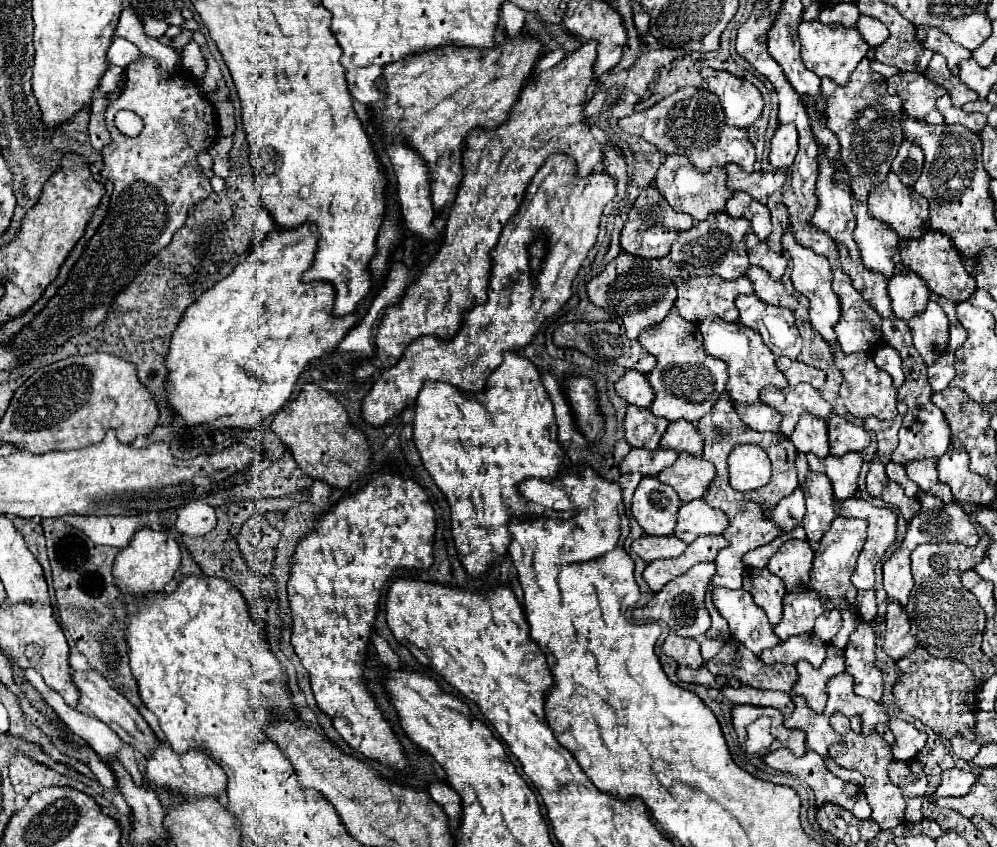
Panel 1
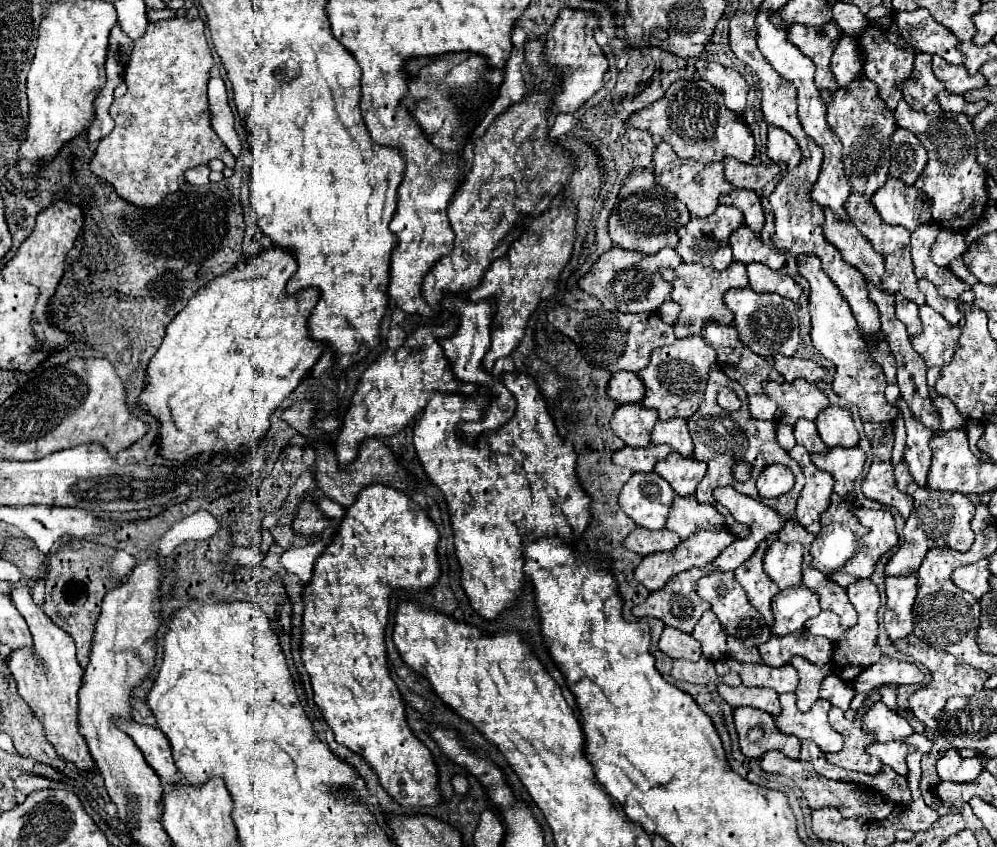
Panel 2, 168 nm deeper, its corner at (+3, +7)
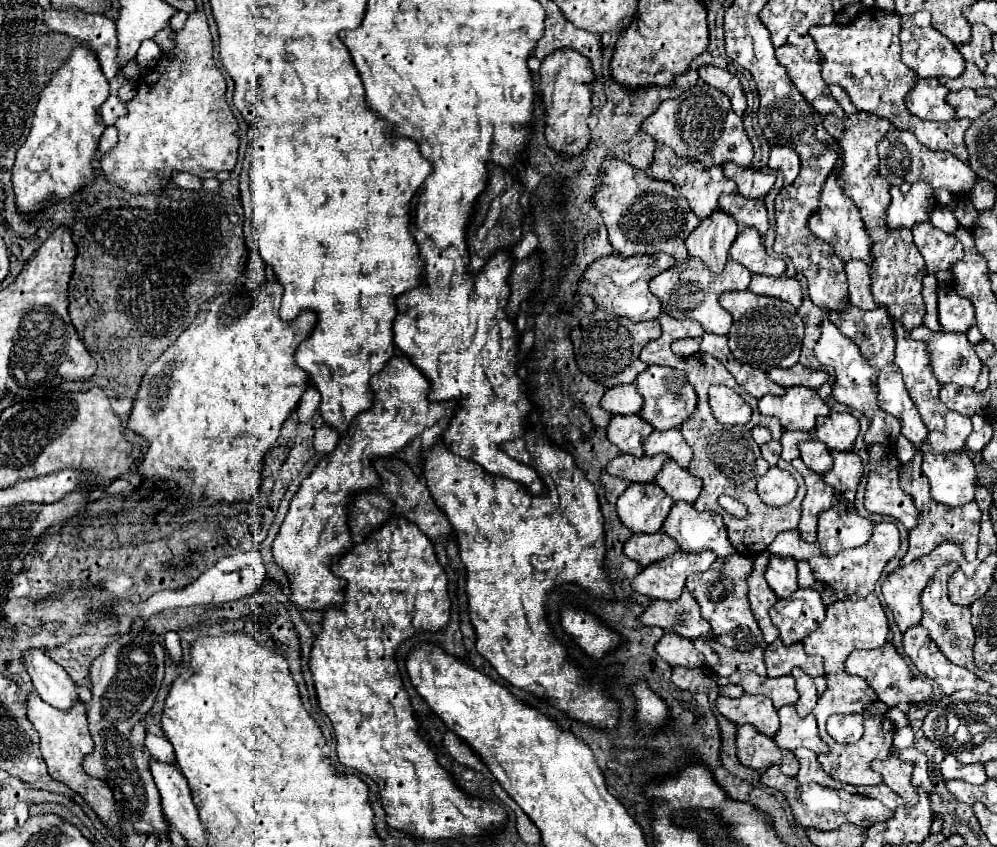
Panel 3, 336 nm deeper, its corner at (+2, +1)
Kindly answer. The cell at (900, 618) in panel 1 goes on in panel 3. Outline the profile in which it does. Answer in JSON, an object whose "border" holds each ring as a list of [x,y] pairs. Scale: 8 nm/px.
{"border":[[[944,541],[944,543],[940,543],[932,553],[928,553],[928,555],[924,555],[924,557],[912,561],[910,565],[896,567],[896,569],[884,579],[884,583],[882,583],[882,595],[884,595],[884,599],[886,599],[886,603],[888,603],[888,607],[892,609],[894,619],[896,619],[896,623],[898,623],[898,627],[900,627],[902,633],[904,633],[910,625],[916,625],[916,623],[922,619],[920,595],[922,595],[922,591],[926,589],[928,581],[934,577],[936,569],[938,569],[940,565],[946,565],[946,563],[958,563],[958,567],[962,567],[962,571],[964,571],[966,575],[972,575],[972,573],[976,571],[976,567],[978,567],[980,561],[978,561],[978,559],[976,559],[976,561],[966,561],[964,555],[962,555],[962,549],[960,549],[956,543]]]}

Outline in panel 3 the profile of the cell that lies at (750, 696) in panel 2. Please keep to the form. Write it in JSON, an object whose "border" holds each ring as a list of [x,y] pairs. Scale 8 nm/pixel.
{"border":[[[742,695],[740,699],[718,697],[716,707],[734,725],[752,725],[766,737],[774,737],[778,731],[778,713],[772,701],[768,701],[768,697],[752,695]]]}

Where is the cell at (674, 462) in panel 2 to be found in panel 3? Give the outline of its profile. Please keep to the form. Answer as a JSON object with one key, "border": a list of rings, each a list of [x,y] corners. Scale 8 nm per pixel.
{"border":[[[668,459],[656,477],[656,485],[660,485],[674,501],[694,503],[702,491],[702,481],[690,475],[686,469],[678,467],[676,461]]]}

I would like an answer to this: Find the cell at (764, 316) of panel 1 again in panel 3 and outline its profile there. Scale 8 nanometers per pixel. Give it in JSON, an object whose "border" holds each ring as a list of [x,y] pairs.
{"border":[[[748,289],[728,291],[720,295],[720,305],[734,317],[732,329],[728,333],[728,345],[736,361],[762,371],[770,371],[776,367],[792,367],[798,363],[804,323],[792,305],[774,297],[754,295]]]}

